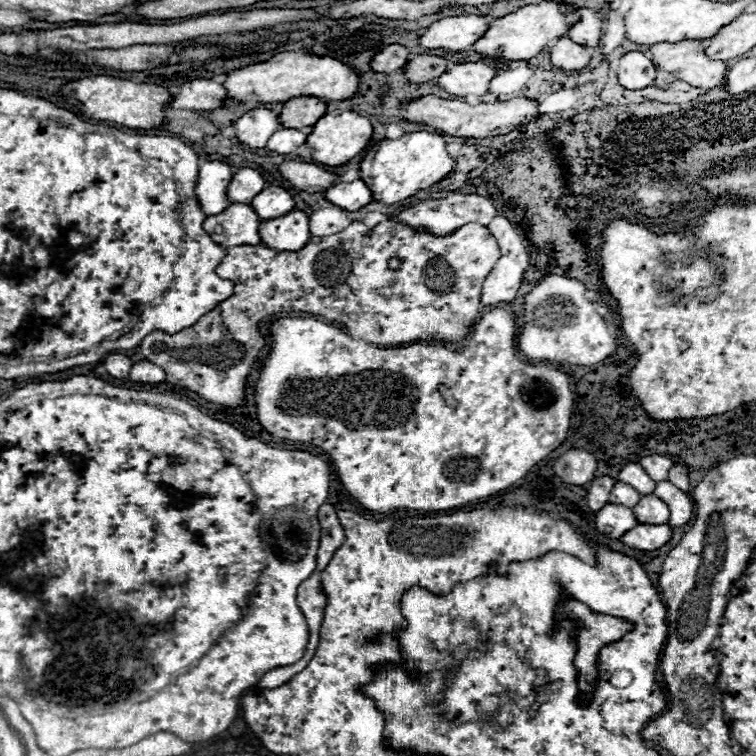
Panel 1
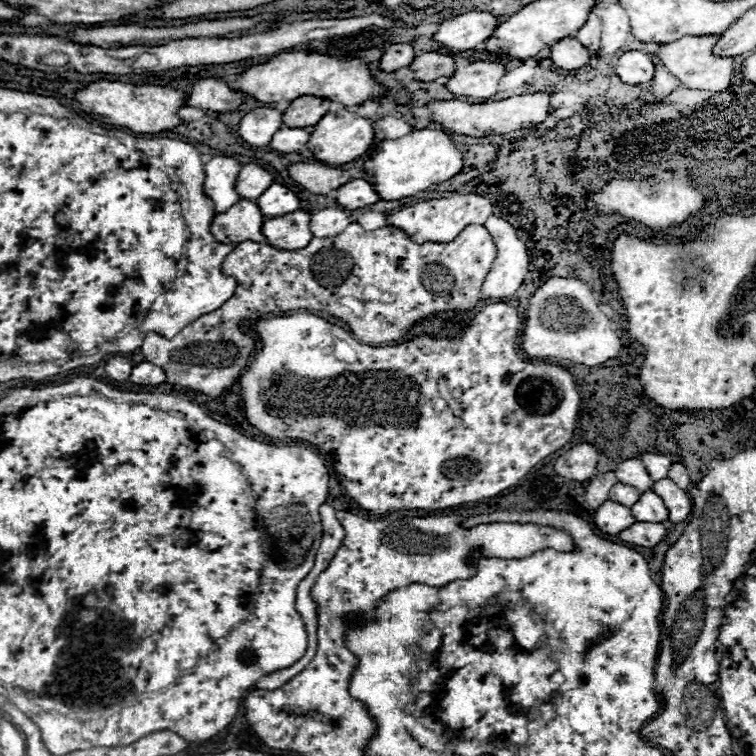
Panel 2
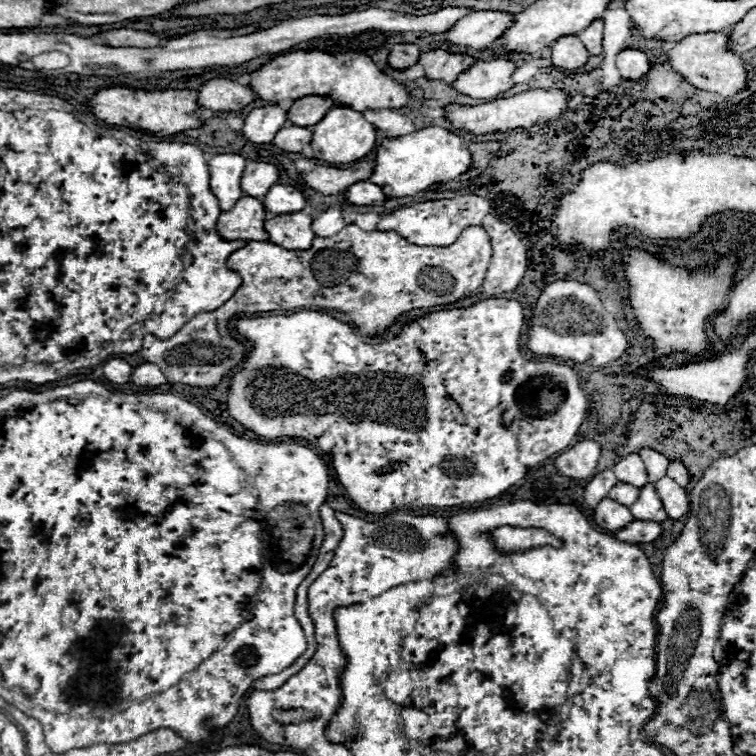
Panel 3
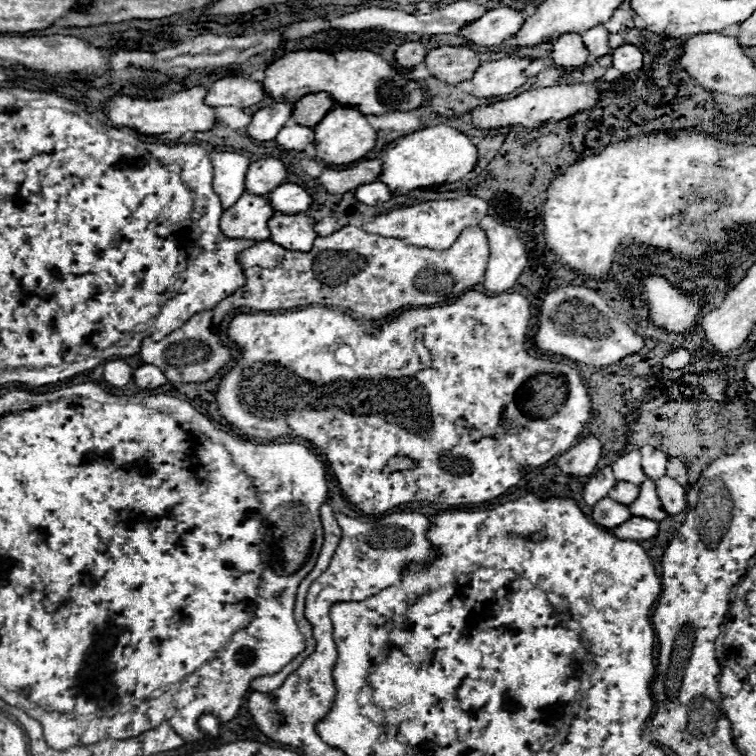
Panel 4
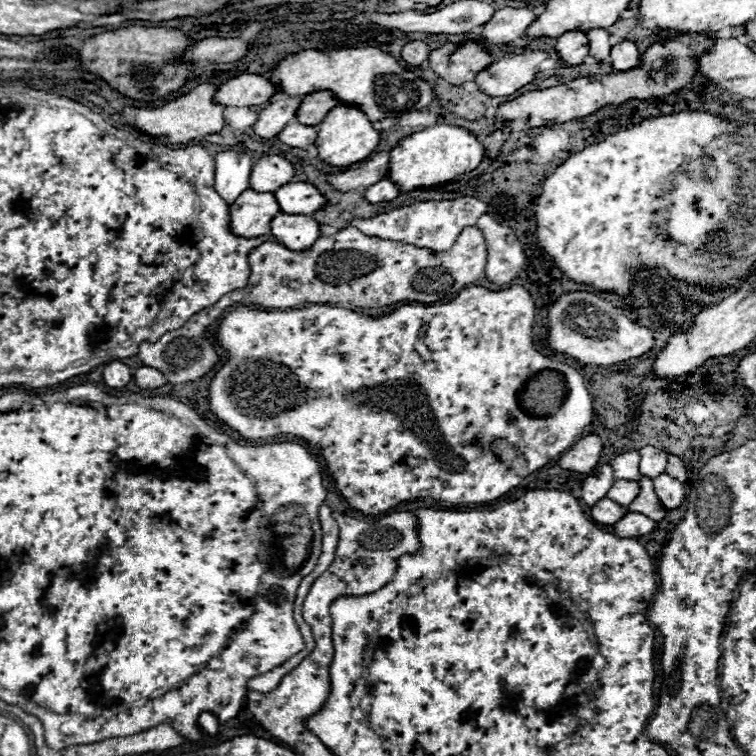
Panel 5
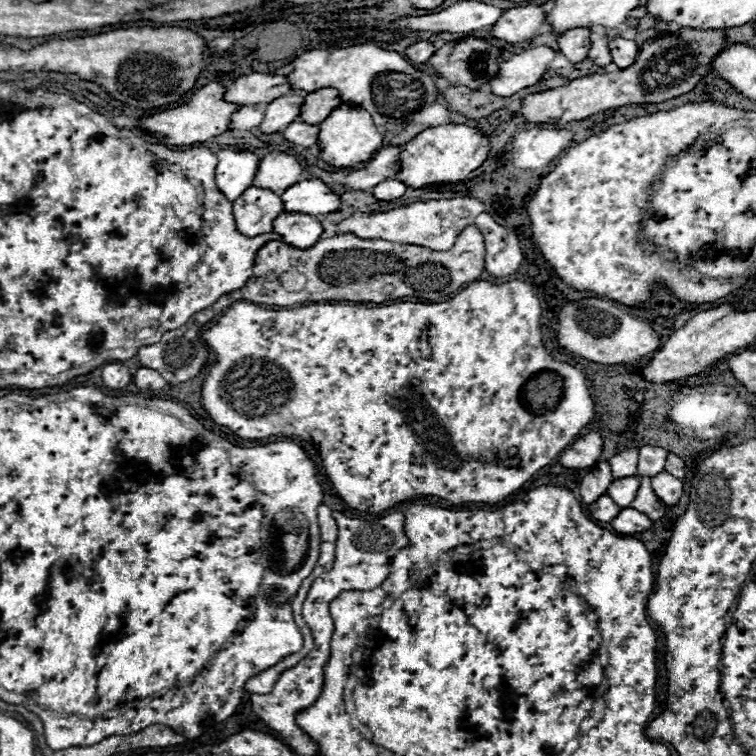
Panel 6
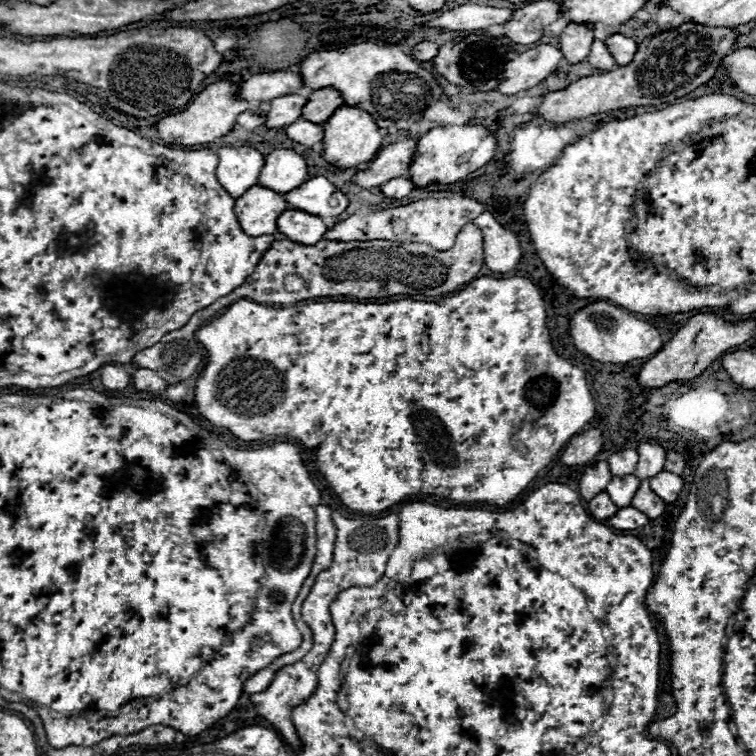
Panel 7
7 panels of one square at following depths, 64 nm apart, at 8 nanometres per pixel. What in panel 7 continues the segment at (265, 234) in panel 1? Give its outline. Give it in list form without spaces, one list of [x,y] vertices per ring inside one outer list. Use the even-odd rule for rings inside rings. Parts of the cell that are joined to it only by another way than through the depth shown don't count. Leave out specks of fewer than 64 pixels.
[[[286,210],[278,216],[276,230],[292,242],[298,242],[302,246],[312,246],[318,240],[322,240],[328,228],[318,216],[302,214],[302,210]]]

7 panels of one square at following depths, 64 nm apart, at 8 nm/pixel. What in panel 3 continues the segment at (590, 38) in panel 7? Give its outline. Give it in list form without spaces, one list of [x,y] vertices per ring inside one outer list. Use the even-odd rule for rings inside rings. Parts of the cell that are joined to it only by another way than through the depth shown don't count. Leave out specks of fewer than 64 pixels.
[[[564,36],[558,38],[552,44],[552,64],[558,68],[574,70],[588,62],[590,52],[584,48],[584,44],[576,36]]]

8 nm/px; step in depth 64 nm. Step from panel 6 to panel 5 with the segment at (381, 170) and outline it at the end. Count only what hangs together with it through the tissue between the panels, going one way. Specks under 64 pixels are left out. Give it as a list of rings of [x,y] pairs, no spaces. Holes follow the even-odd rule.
[[[380,152],[368,160],[364,160],[358,168],[346,170],[340,174],[328,174],[328,182],[338,192],[350,192],[350,190],[364,190],[372,186],[374,182],[380,182],[386,178],[388,170],[388,152]]]

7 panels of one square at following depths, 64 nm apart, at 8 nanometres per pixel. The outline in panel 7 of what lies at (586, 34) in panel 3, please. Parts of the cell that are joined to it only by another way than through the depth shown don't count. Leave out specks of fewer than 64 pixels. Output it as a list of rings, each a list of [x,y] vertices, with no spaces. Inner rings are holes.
[[[594,40],[592,42],[592,48],[590,48],[590,54],[586,58],[594,68],[600,68],[600,70],[610,70],[616,62],[612,58],[612,54],[608,52],[606,44],[602,40]]]

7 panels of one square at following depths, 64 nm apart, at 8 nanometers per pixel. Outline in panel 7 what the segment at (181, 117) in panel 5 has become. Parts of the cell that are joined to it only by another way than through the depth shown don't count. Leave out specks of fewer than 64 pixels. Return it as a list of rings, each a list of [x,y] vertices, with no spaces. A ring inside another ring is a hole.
[[[218,80],[214,84],[208,84],[182,112],[160,118],[154,124],[154,130],[168,144],[194,146],[194,144],[212,142],[214,138],[220,138],[220,136],[228,134],[232,130],[234,122],[236,122],[236,116],[248,108],[246,100],[236,100],[234,98],[236,90],[238,90],[238,84],[232,84],[232,82],[226,82],[226,80]]]

